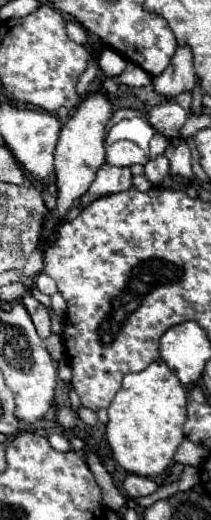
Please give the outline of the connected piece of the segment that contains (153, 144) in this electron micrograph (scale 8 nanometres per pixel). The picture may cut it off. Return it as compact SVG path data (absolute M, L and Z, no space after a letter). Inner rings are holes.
M156 135L152 138L150 142L150 152L148 154L148 160L156 158L158 155L164 153L166 147L170 145L170 140L164 137L163 135ZM152 155L152 157L150 157Z

